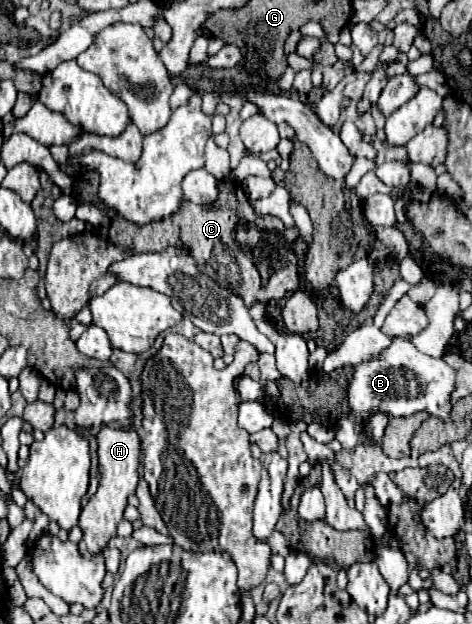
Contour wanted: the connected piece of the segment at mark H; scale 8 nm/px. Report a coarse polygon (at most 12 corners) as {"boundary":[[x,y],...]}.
{"boundary":[[102,426],[98,492],[78,526],[90,554],[116,534],[138,486],[140,438]]}

